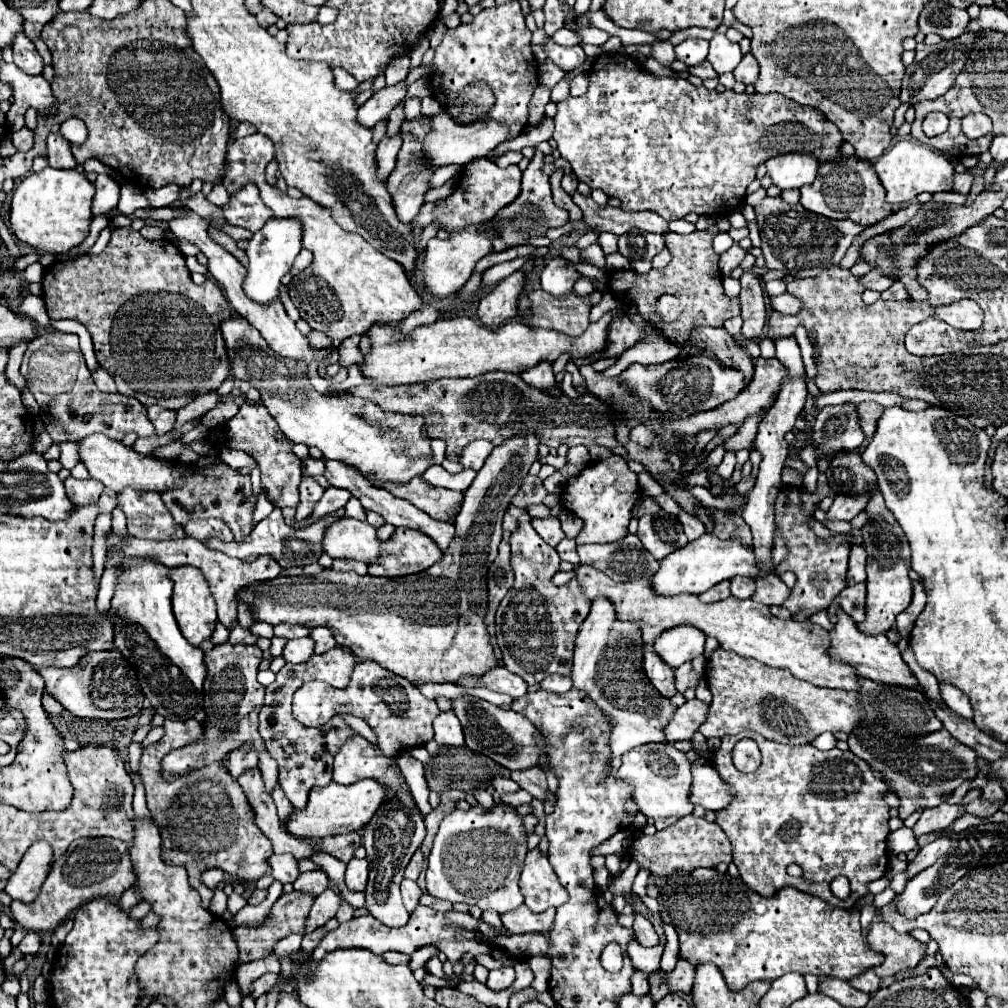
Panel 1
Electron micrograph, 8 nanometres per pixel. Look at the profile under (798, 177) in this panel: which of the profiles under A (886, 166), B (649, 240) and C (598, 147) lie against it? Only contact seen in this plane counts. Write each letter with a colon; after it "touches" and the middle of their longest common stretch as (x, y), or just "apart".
A: apart
B: apart
C: touches (794, 153)

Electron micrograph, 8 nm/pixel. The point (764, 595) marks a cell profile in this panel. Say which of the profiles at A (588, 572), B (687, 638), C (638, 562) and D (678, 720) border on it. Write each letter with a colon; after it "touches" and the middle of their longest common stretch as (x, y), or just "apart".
A: touches (760, 602)
B: apart
C: apart
D: apart

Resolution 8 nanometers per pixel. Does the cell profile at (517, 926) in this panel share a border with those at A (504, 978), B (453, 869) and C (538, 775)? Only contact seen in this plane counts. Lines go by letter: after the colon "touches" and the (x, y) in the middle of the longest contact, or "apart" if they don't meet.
A: apart
B: touches (512, 910)
C: apart

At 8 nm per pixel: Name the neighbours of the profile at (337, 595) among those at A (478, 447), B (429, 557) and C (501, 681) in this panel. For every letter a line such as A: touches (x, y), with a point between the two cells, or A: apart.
A: touches (484, 460)
B: touches (408, 574)
C: touches (476, 676)

